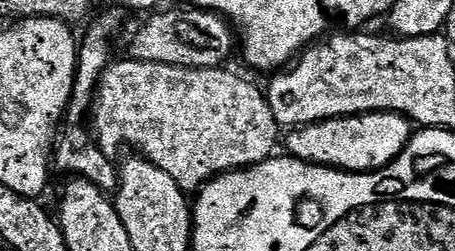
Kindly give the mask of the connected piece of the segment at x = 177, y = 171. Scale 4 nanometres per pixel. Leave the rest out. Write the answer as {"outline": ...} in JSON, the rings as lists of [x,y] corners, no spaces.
{"outline":[[[123,58],[122,61],[111,63],[110,67],[102,74],[102,79],[98,82],[96,99],[92,104],[94,112],[94,128],[92,136],[104,155],[111,158],[117,157],[117,152],[121,148],[135,148],[135,153],[140,154],[141,159],[151,160],[156,167],[164,170],[171,178],[176,178],[176,182],[187,194],[197,193],[209,180],[215,180],[217,176],[222,176],[226,172],[238,172],[242,168],[251,168],[257,164],[262,164],[265,160],[271,159],[275,155],[274,147],[280,144],[278,132],[280,126],[276,122],[272,110],[266,102],[266,93],[261,87],[257,88],[254,84],[249,84],[242,76],[237,76],[234,72],[229,72],[229,67],[220,68],[181,68],[180,66],[168,66],[167,64],[156,64],[144,62],[143,60],[131,60]]]}

